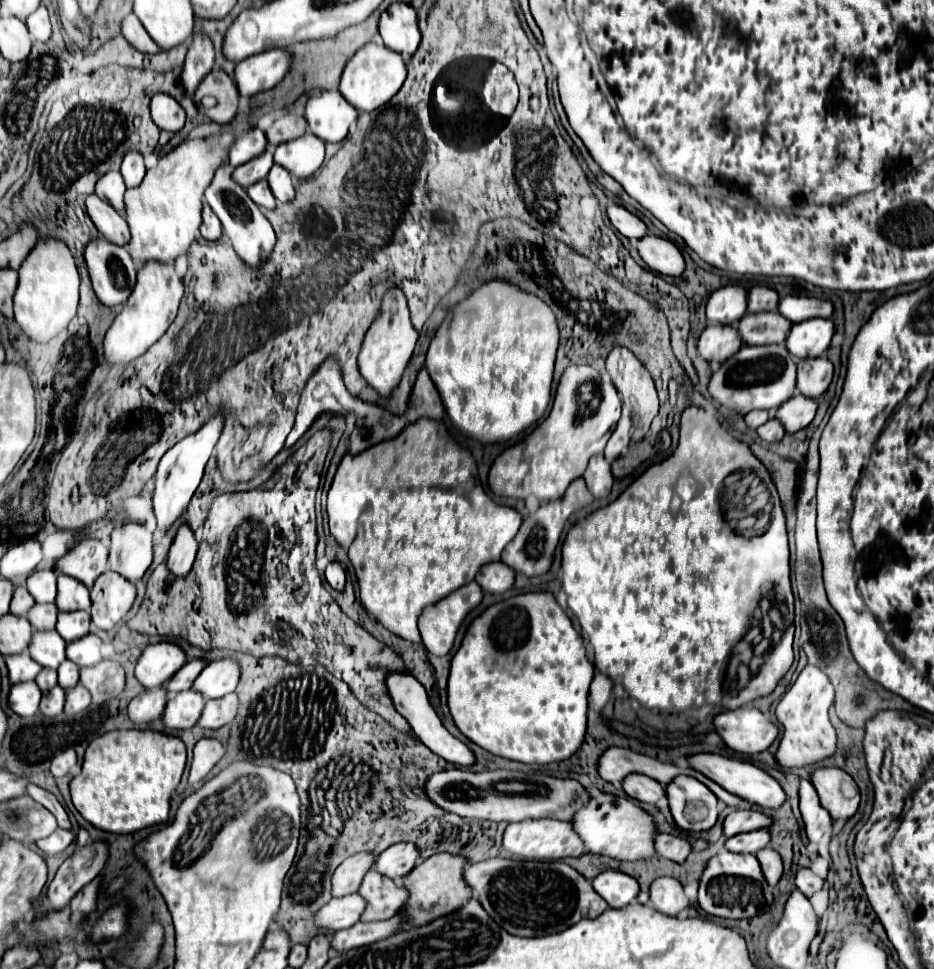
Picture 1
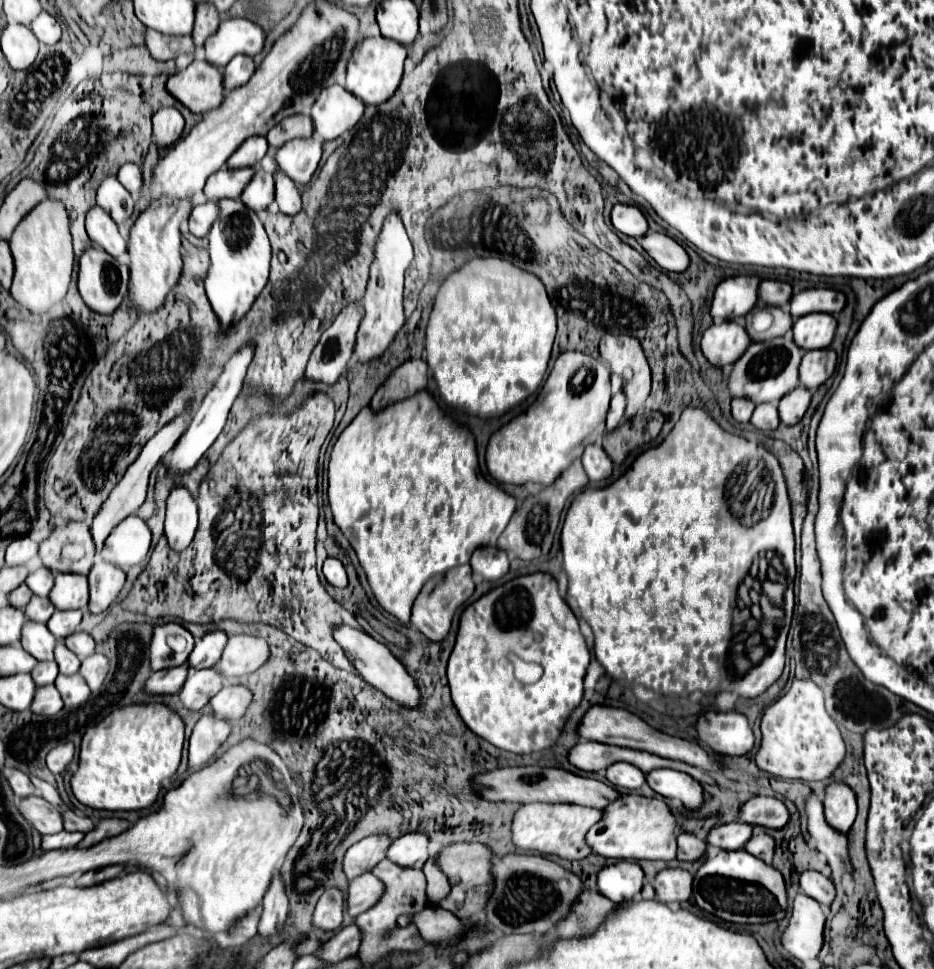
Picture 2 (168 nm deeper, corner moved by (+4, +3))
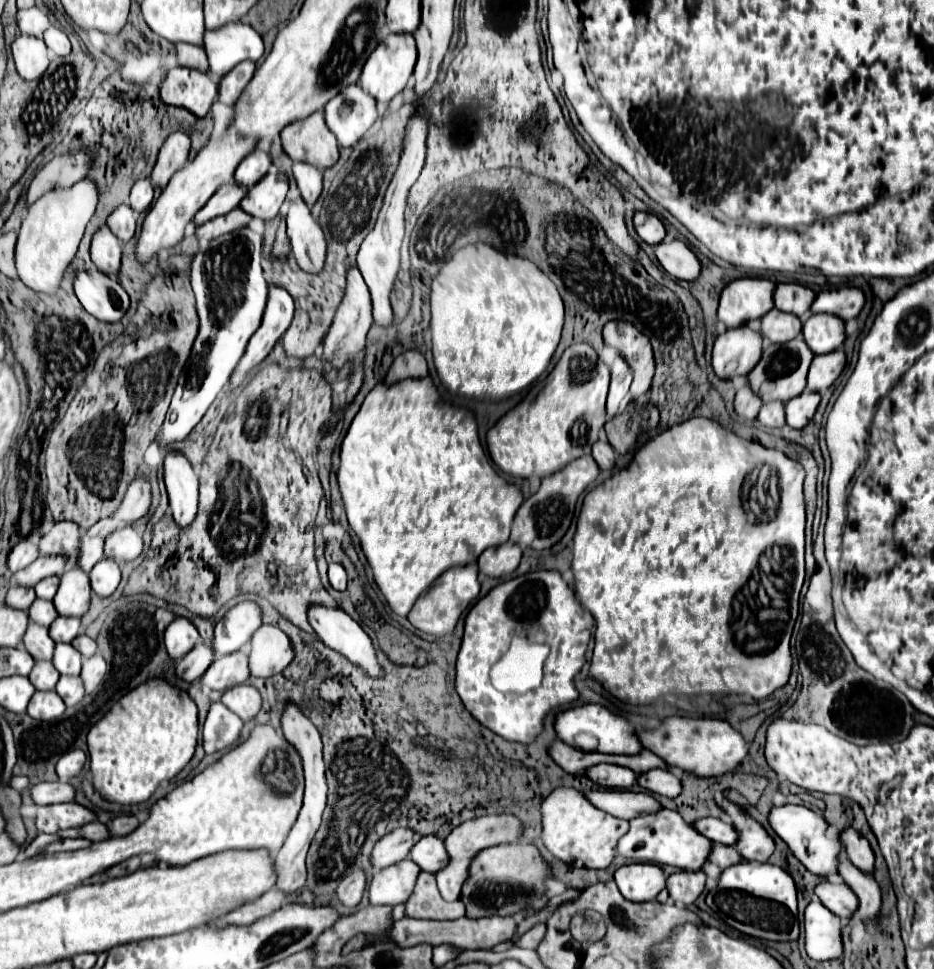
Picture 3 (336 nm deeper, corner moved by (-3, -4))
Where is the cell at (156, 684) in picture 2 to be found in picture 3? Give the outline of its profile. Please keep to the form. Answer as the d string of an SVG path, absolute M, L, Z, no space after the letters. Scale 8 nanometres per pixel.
M201 643L175 663L175 677L183 679L187 683L193 683L207 671L211 661L213 661L213 649L209 645Z

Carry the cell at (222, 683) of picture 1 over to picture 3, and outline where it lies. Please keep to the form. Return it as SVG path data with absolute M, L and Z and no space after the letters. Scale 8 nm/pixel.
M261 625L251 637L249 671L253 677L271 677L283 671L295 653L291 641L273 625Z

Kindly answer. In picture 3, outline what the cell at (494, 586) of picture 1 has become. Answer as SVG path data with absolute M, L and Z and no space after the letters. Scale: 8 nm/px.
M503 543L499 547L491 547L483 551L477 565L479 571L485 573L491 579L501 579L505 575L511 575L521 561L521 547L515 543Z

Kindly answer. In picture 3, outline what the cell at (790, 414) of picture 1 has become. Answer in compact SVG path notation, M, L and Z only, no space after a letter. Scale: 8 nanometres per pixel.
M805 391L805 393L797 395L795 399L791 399L785 405L787 425L793 427L793 429L803 429L813 419L813 413L815 413L819 401L821 401L819 393L809 393L809 391Z

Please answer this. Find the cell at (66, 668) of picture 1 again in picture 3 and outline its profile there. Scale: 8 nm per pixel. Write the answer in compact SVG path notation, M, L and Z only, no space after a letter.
M59 643L55 647L55 655L53 655L53 665L61 675L79 675L81 671L81 653L69 645L69 643Z

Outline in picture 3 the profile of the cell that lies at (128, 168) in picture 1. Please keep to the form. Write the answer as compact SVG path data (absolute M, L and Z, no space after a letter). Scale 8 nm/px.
M149 179L135 181L135 185L131 187L129 201L131 201L133 211L137 211L137 213L147 211L149 205L151 205L151 201L153 201L153 185L151 185L151 181Z

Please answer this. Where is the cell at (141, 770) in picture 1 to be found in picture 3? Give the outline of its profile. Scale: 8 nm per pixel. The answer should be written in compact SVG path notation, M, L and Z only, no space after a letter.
M151 679L121 697L121 701L91 727L87 745L97 793L109 803L145 803L161 781L173 779L191 761L197 745L197 707L185 691L161 679Z

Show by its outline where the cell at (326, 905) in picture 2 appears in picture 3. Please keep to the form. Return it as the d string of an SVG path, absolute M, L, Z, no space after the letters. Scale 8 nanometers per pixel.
M353 871L351 875L347 875L339 887L337 887L337 899L345 905L345 907L357 907L361 897L365 891L365 873L363 871Z

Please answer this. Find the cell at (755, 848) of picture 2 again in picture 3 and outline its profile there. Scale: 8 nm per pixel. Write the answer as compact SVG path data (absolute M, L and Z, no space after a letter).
M721 801L721 807L725 813L733 817L733 825L739 831L737 851L741 853L741 857L747 861L759 861L759 863L767 861L775 851L775 843L769 837L769 833L755 819L745 815L737 805L729 801Z

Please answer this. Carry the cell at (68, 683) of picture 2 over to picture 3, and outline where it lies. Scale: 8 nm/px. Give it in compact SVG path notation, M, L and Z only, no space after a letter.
M61 677L55 691L61 695L67 707L77 705L85 697L85 687L79 677Z

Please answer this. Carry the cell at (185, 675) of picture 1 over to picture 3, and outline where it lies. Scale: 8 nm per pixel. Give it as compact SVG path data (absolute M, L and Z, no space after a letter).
M243 601L235 605L223 621L215 625L215 637L213 637L213 651L215 655L231 655L245 647L253 633L261 627L261 613L259 607L251 601Z

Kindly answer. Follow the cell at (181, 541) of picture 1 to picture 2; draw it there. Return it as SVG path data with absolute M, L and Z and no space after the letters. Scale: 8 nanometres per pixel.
M174 486L166 500L166 538L174 550L184 550L196 532L198 508L196 500L184 486Z

